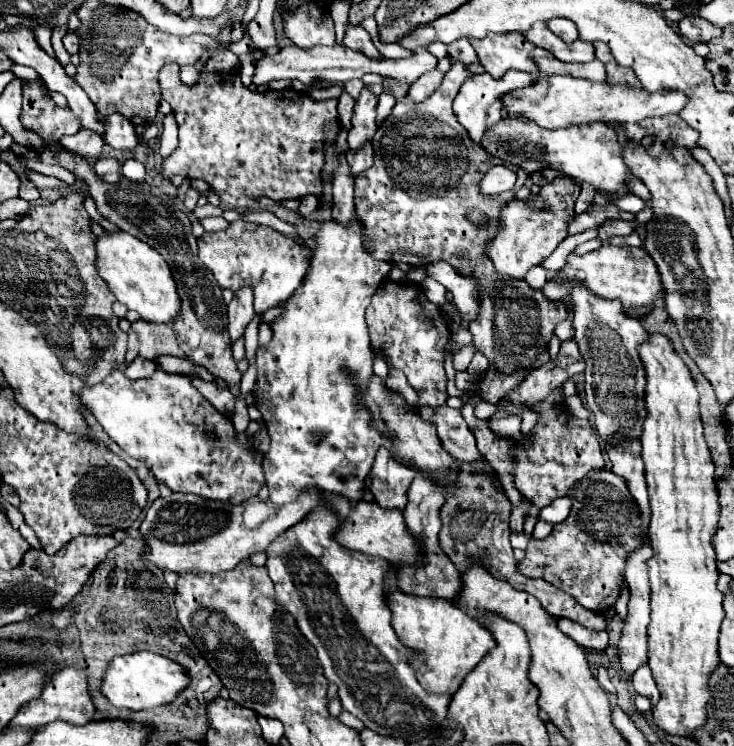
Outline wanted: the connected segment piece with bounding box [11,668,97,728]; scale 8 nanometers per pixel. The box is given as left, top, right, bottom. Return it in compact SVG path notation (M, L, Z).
M63 668L59 670L51 682L45 686L45 690L41 692L41 696L37 700L31 700L29 704L25 704L19 714L11 720L11 726L31 726L31 728L41 728L49 722L55 720L63 720L75 726L83 726L87 722L91 722L95 718L95 704L91 702L89 696L89 682L87 682L87 674L83 670L75 670L75 668Z

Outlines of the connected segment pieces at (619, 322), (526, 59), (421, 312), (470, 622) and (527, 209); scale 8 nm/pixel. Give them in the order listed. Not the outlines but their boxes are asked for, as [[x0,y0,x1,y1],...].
[[565,280,649,444],[469,32,551,78],[367,280,449,406],[387,590,495,696],[487,176,581,278]]

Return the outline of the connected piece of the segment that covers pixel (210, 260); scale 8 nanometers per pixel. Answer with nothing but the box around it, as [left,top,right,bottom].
[199,220,311,312]

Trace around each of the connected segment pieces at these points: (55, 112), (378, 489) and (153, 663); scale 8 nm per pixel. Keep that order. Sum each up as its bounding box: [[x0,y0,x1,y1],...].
[[21,80,81,140],[371,448,415,508],[101,652,191,710]]

